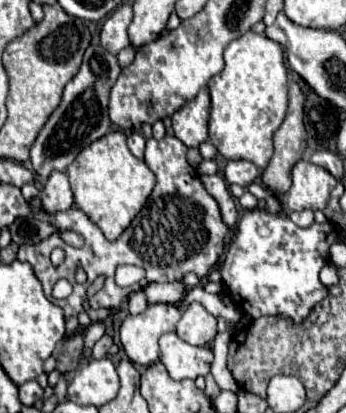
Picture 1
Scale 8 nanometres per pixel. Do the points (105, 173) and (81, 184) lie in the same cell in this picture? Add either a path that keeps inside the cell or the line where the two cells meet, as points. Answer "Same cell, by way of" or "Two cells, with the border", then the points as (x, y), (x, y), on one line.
Same cell, by way of (80, 182)

